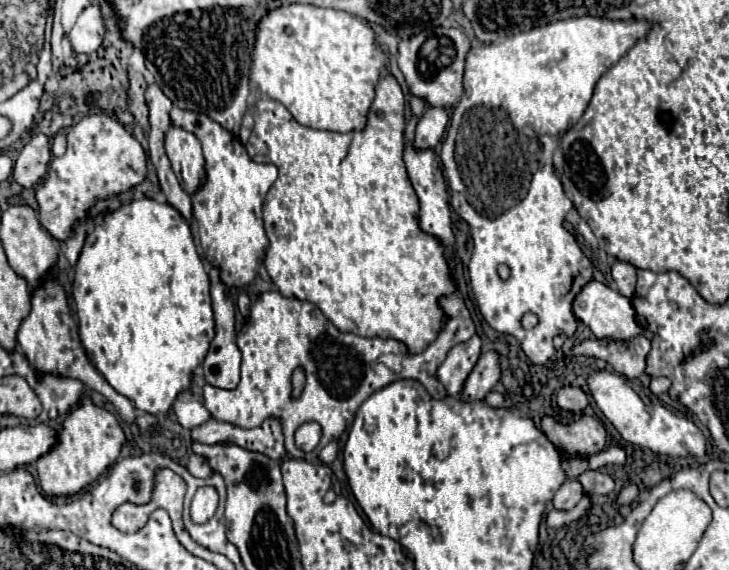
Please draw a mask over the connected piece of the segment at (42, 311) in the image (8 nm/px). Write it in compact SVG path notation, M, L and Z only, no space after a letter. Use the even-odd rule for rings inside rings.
M52 268L42 278L42 282L32 290L32 310L18 328L18 342L20 342L26 358L30 360L30 364L36 368L36 372L52 372L58 376L76 378L84 386L90 386L92 390L100 392L108 402L112 402L112 406L116 408L116 412L128 426L136 422L136 408L132 406L132 402L128 398L120 396L118 392L114 392L114 388L110 388L110 384L106 384L102 374L86 358L86 352L78 338L78 324L74 318L70 318L70 306L66 300L66 292L58 280L58 268Z

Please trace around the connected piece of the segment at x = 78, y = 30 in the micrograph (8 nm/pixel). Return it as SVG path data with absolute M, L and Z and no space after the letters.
M96 4L84 8L84 12L78 16L74 28L70 30L70 44L74 52L94 52L100 48L104 38L104 24L100 18L100 8Z

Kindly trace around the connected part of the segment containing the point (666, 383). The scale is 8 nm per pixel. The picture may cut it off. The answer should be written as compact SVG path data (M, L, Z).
M660 376L660 378L652 378L652 382L650 382L650 390L652 390L654 394L662 394L662 392L668 392L668 390L670 390L670 386L672 386L672 380L670 380L670 378L666 378L666 376Z

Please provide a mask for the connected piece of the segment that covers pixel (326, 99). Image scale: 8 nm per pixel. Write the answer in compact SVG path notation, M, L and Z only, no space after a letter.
M288 4L268 10L256 26L250 82L282 102L302 126L336 132L362 130L374 84L384 70L386 58L374 46L372 28L344 10Z

